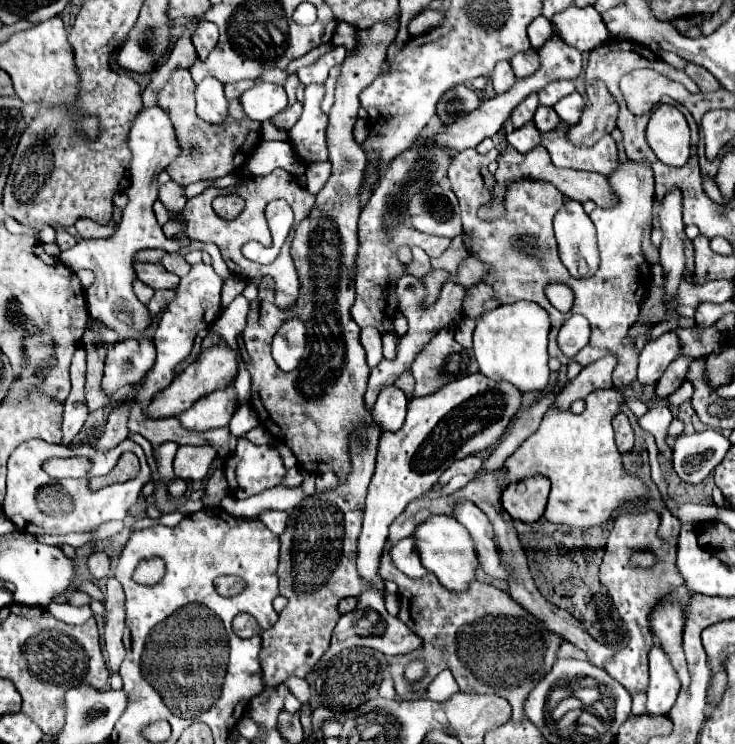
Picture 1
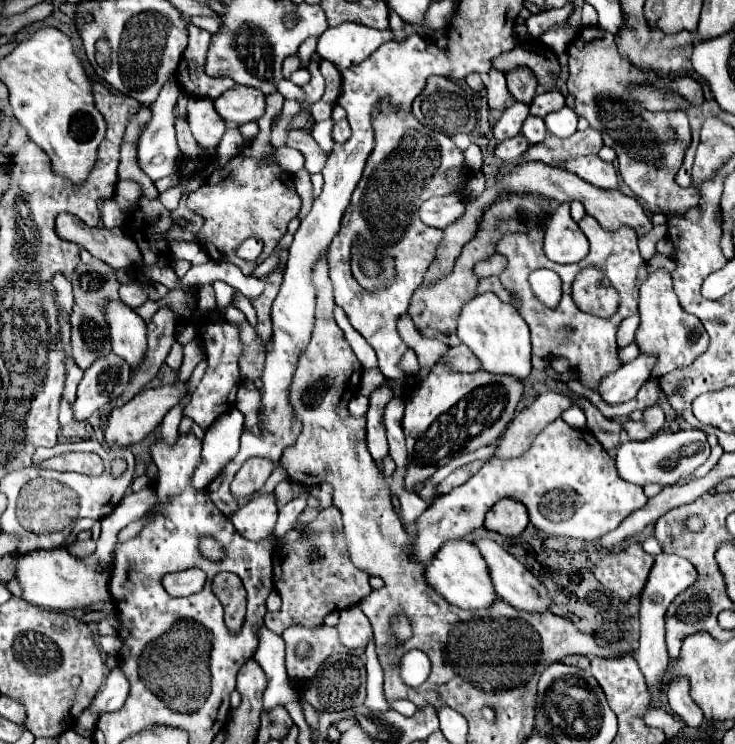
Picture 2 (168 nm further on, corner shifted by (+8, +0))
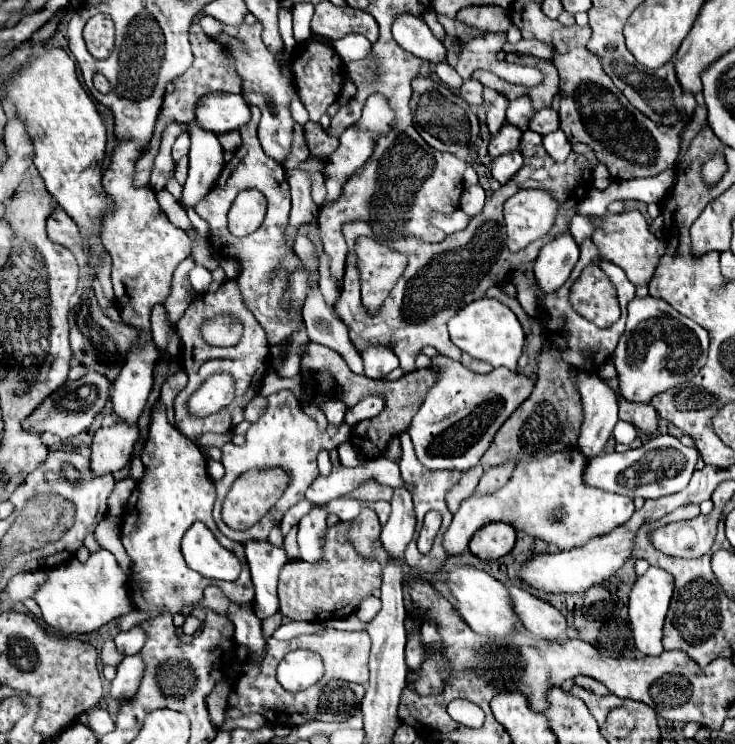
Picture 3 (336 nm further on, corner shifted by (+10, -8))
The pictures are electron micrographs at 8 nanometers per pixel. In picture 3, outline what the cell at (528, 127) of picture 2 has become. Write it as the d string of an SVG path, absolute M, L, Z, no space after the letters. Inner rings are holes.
M525 131L523 137L521 137L521 145L519 145L521 155L523 155L523 157L535 155L535 153L539 151L539 147L541 147L541 141L543 141L543 137L537 135L535 131Z

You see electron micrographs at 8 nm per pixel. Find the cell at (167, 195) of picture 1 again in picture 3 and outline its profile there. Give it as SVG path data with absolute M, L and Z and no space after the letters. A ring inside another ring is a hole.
M161 189L157 191L157 201L161 205L161 209L165 211L165 215L179 227L179 229L185 229L187 233L193 231L193 225L185 213L185 209L179 205L179 201L167 191L167 189Z

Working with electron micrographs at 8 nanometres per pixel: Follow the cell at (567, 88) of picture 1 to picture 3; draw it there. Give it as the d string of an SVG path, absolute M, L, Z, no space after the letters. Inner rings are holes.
M541 109L537 111L533 117L531 117L531 123L529 123L529 129L539 133L539 135L547 135L551 131L557 131L559 129L559 115L555 109Z

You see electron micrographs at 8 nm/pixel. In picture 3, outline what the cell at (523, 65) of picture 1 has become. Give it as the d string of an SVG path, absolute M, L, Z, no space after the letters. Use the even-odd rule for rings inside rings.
M517 97L513 101L509 101L509 109L507 109L507 123L515 125L517 129L525 131L529 127L529 119L533 115L533 105L529 97Z

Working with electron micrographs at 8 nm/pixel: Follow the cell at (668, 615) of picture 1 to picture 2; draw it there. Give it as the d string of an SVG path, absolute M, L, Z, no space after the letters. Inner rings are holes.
M673 677L671 685L667 687L669 707L691 727L699 727L703 723L703 713L695 705L689 695L689 679L687 677Z

